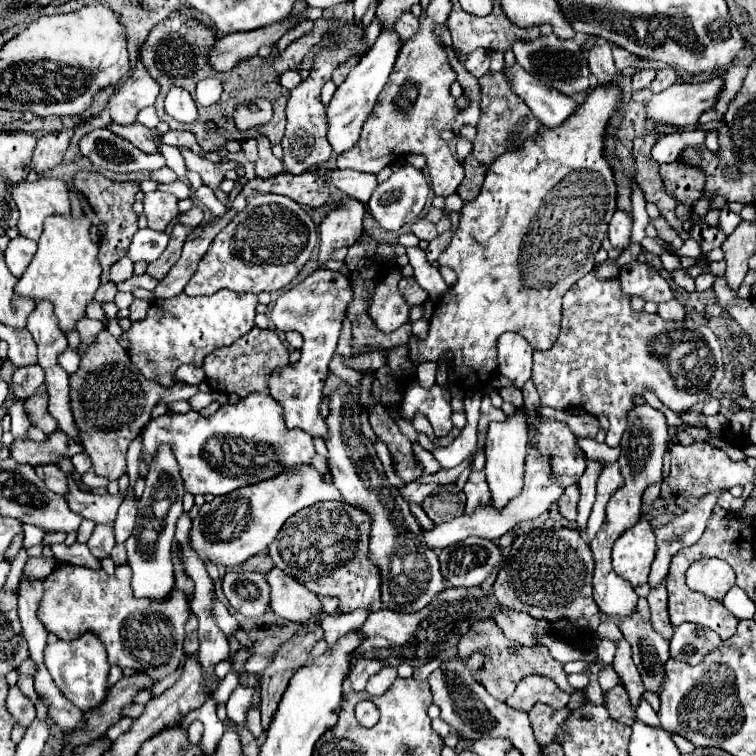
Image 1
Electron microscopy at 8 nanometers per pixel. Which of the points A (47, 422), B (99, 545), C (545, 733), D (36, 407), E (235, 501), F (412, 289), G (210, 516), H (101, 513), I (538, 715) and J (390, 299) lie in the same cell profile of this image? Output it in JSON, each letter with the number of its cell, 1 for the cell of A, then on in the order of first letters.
{"A":1,"B":2,"C":3,"D":1,"E":4,"F":5,"G":4,"H":6,"I":3,"J":7}

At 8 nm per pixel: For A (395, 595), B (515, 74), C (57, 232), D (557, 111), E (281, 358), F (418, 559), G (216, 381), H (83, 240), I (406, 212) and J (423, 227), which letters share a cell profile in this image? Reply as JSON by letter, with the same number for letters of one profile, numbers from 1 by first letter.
{"A":1,"B":2,"C":3,"D":2,"E":4,"F":1,"G":4,"H":3,"I":5,"J":6}

